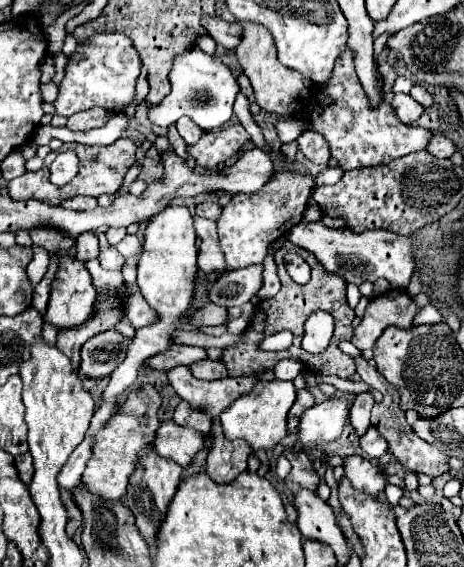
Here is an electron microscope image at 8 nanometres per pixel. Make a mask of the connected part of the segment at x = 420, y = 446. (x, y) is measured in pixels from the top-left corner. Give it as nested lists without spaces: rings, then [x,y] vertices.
[[[356,356],[354,360],[356,360],[356,372],[360,374],[360,378],[362,378],[368,386],[376,388],[376,390],[382,394],[382,402],[374,404],[374,408],[372,408],[372,424],[376,424],[378,432],[388,440],[390,452],[394,454],[394,458],[400,460],[408,470],[412,470],[412,472],[416,472],[416,474],[428,474],[428,476],[434,478],[434,476],[440,476],[440,474],[448,472],[448,456],[446,456],[444,452],[440,452],[438,448],[434,448],[432,444],[426,444],[422,438],[414,436],[414,430],[412,430],[412,428],[408,426],[408,422],[406,422],[406,414],[398,408],[400,396],[398,396],[396,388],[394,388],[392,384],[388,384],[388,382],[384,380],[384,376],[380,376],[378,370],[376,370],[374,366],[370,366],[362,356]]]

